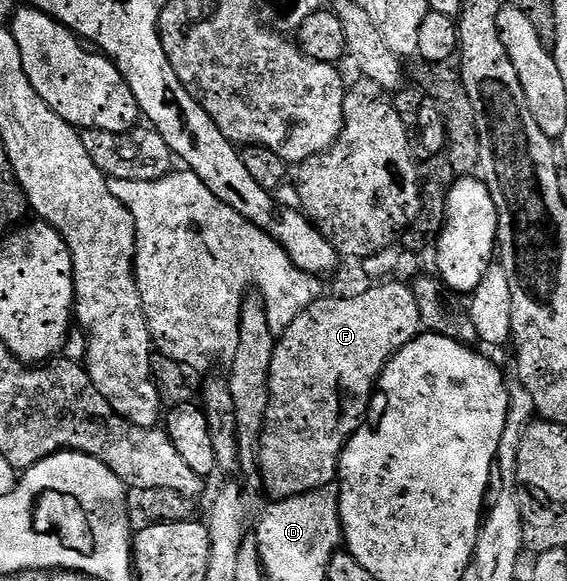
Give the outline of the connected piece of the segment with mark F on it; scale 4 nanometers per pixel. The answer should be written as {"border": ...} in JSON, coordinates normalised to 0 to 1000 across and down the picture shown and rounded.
{"border":[[[697,480],[681,482],[677,487],[660,489],[644,508],[619,515],[594,513],[573,508],[573,513],[554,515],[545,527],[492,575],[481,596],[478,611],[478,639],[474,640],[474,699],[467,716],[467,738],[460,744],[460,769],[457,775],[457,816],[467,826],[467,842],[476,849],[476,857],[501,859],[526,855],[536,849],[547,849],[557,842],[578,842],[596,826],[601,806],[601,778],[608,766],[623,752],[623,744],[644,723],[651,709],[651,695],[658,692],[658,678],[665,668],[665,657],[672,652],[672,642],[683,632],[683,625],[718,590],[730,587],[744,571],[743,544],[739,542],[739,522],[732,515],[727,496],[720,489],[705,491]]]}

